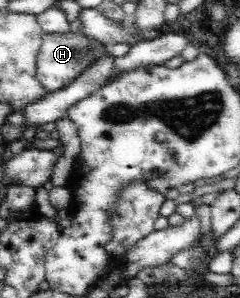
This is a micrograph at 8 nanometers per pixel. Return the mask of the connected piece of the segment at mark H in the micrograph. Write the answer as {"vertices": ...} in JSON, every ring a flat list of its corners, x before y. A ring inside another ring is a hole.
{"vertices":[[79,31,75,34,43,34,41,47,37,57,37,71,39,83,43,86,46,93,51,93,60,90,68,83,73,81,73,78,98,57,101,57,105,52,105,45,101,45,96,41,87,39,85,35]]}

